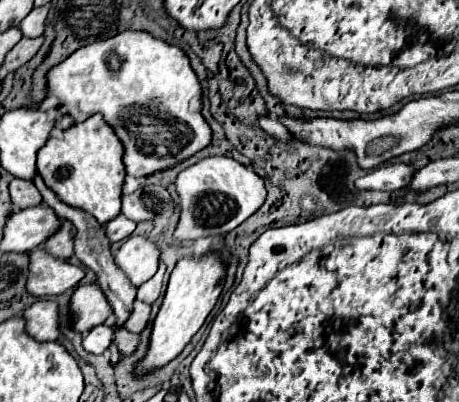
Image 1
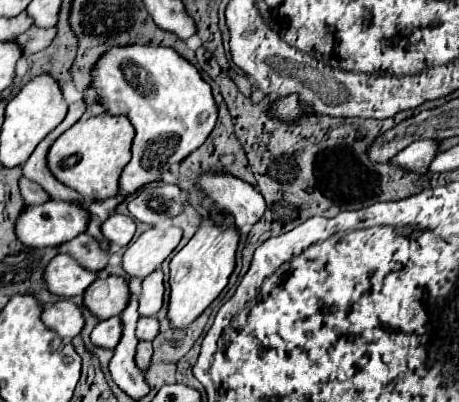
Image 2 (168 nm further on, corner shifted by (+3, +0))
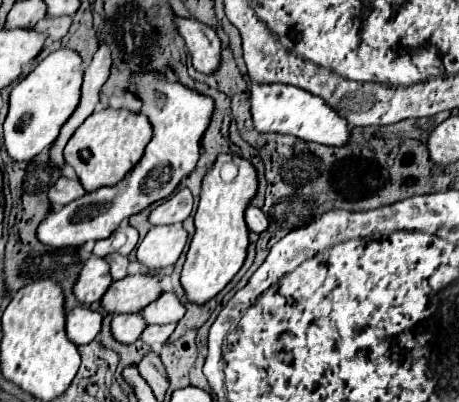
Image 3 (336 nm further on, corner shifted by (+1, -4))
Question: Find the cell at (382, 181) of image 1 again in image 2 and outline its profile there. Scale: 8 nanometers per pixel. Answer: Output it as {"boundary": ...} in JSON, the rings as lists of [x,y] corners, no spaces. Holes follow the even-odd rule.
{"boundary":[[[418,140],[418,142],[412,142],[396,158],[392,158],[392,164],[398,164],[398,166],[404,166],[406,170],[424,174],[424,172],[428,172],[430,162],[440,152],[438,144],[440,144],[440,140]]]}

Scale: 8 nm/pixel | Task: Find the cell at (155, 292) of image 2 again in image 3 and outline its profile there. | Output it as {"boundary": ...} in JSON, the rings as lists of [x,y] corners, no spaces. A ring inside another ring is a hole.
{"boundary":[[[162,292],[158,300],[150,302],[140,314],[146,324],[170,324],[178,322],[184,316],[184,306],[178,302],[174,292]]]}

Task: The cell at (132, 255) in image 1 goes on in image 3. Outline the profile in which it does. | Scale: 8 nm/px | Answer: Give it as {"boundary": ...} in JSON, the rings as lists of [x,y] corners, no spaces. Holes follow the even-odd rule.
{"boundary":[[[154,226],[136,250],[136,260],[148,268],[148,272],[158,272],[170,268],[180,258],[188,240],[188,232],[182,226]]]}

